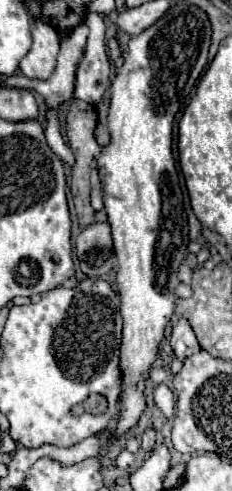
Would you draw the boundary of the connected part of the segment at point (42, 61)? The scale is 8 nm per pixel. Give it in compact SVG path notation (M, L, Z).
M33 21L33 45L21 61L21 71L29 79L49 79L55 69L55 59L59 53L59 35L57 31L43 23Z

